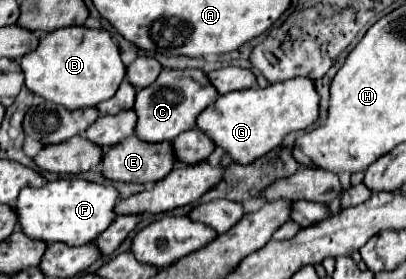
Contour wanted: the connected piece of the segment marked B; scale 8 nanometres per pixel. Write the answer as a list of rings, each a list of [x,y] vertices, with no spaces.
[[[64,27],[42,35],[38,47],[22,57],[20,67],[26,77],[26,87],[34,95],[66,109],[94,107],[100,101],[110,99],[126,75],[112,35],[104,29],[88,27]]]

